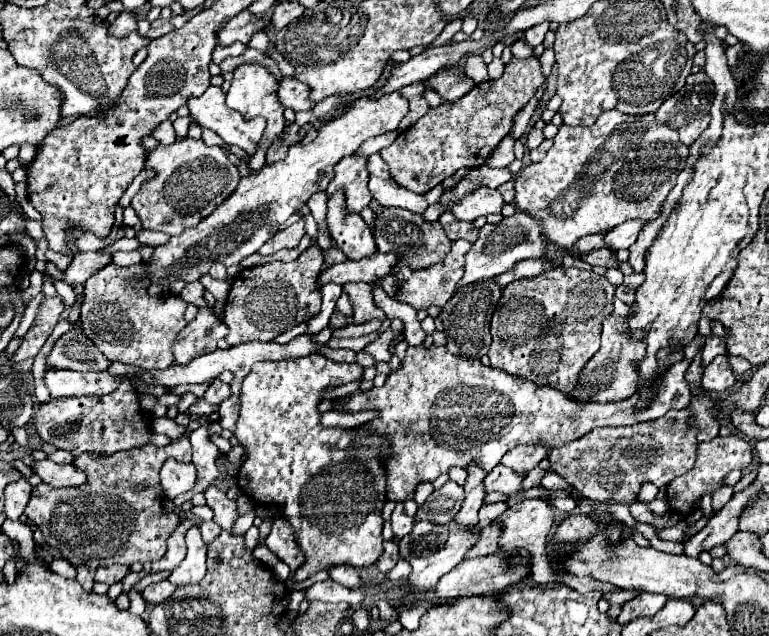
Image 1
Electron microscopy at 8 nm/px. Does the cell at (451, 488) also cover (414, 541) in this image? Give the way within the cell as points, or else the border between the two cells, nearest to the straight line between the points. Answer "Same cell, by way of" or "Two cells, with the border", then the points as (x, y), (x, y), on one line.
Two cells, with the border (415, 522), (426, 520), (430, 523), (434, 523), (434, 525), (448, 526)

